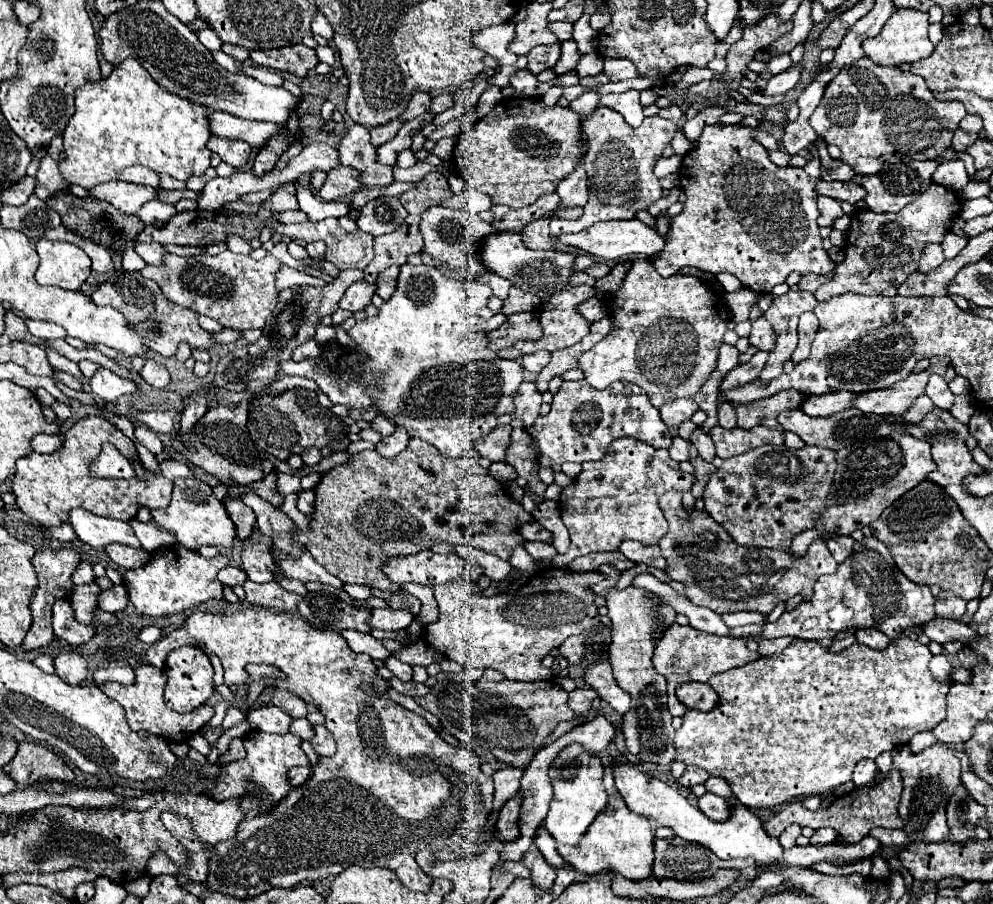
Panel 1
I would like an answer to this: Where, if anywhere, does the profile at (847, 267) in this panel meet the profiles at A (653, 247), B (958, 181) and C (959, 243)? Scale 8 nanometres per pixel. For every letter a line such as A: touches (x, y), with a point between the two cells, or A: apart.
A: apart
B: touches (945, 186)
C: touches (944, 236)

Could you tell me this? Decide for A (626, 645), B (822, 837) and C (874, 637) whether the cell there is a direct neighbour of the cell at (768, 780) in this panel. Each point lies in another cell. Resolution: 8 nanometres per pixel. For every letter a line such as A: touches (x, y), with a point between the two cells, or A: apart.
A: touches (673, 744)
B: apart
C: touches (873, 647)

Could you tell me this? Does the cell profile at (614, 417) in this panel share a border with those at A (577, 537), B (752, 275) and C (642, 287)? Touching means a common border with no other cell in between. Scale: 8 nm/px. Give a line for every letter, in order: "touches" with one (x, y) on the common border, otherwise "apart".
A: touches (623, 437)
B: apart
C: touches (623, 380)

